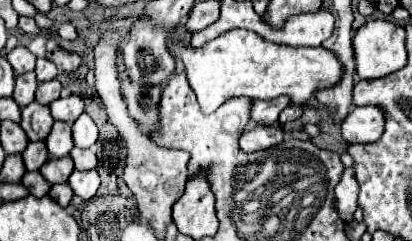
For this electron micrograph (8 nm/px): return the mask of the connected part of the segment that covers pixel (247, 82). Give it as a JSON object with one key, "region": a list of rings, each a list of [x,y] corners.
{"region":[[[229,30],[199,50],[171,42],[169,50],[183,62],[189,84],[197,94],[199,106],[205,114],[215,112],[227,98],[233,96],[249,96],[253,100],[291,96],[291,104],[301,106],[307,104],[315,92],[339,84],[343,76],[343,64],[331,50],[323,46],[293,48],[273,44],[251,30]]]}

